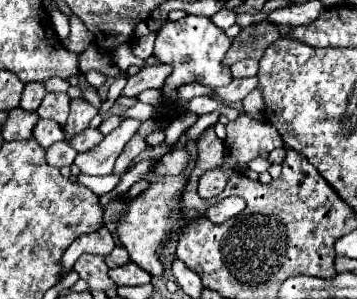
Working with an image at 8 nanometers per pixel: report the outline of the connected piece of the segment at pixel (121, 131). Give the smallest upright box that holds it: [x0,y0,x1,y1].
[75,119,141,177]

